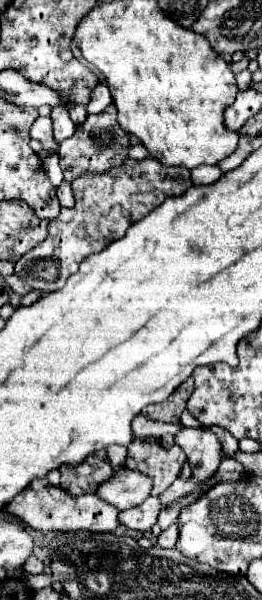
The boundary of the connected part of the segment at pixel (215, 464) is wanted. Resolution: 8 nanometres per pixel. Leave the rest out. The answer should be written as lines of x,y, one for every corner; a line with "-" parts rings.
181,428
175,444
183,448
193,470
193,478
209,478
221,464
221,442
207,428

